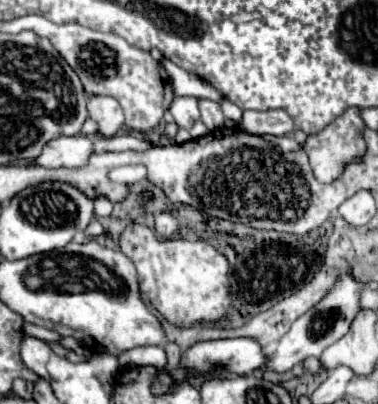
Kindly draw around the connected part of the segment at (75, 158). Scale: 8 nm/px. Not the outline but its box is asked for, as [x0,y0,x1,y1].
[34,134,94,168]

